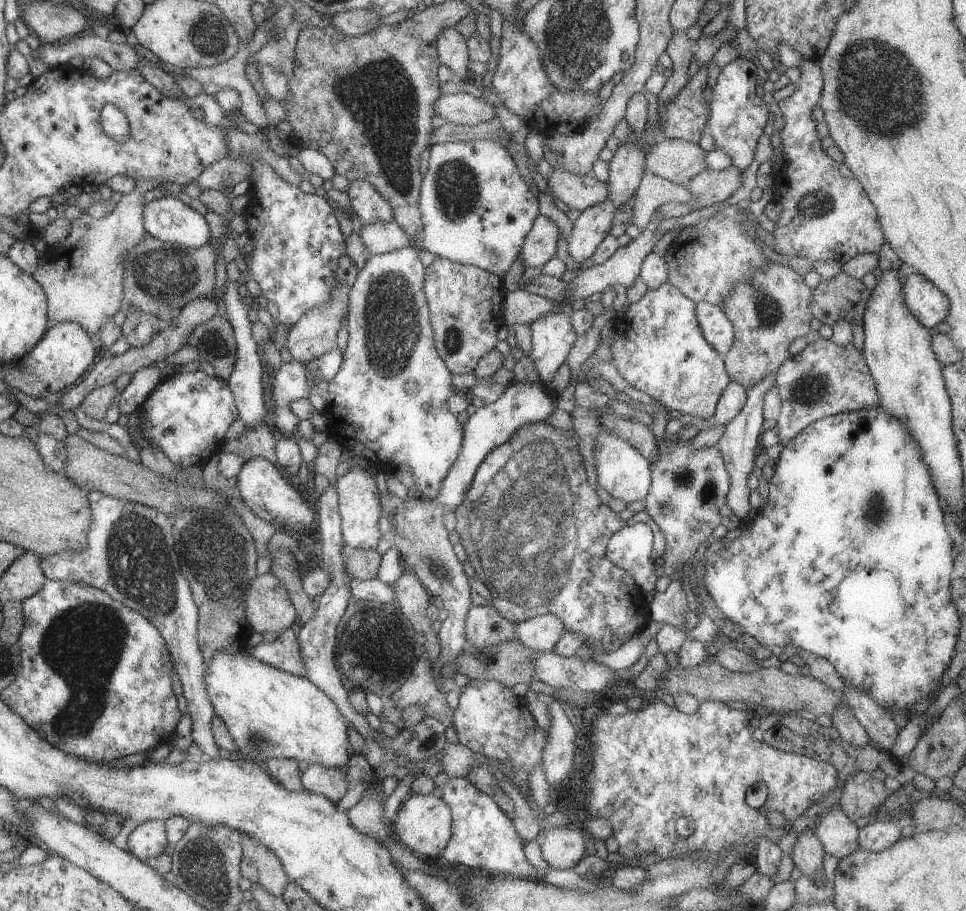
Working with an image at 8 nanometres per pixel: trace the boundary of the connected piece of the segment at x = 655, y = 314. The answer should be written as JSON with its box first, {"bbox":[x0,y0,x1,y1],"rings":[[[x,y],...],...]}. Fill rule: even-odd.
{"bbox":[599,281,731,421],"rings":[[[669,281],[663,282],[659,287],[648,290],[637,302],[630,303],[628,310],[614,319],[612,344],[602,339],[599,343],[610,347],[612,359],[609,362],[634,388],[648,393],[670,412],[677,411],[712,421],[720,395],[731,380],[726,372],[723,356],[704,338],[696,307],[697,303],[682,294],[676,286],[672,286]]]}

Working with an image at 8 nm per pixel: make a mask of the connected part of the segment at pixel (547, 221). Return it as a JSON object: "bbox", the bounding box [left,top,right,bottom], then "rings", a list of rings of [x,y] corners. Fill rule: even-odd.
{"bbox":[520,214,560,268],"rings":[[[539,214],[524,239],[520,255],[525,268],[543,268],[544,264],[557,254],[557,242],[560,240],[560,228],[549,218]]]}

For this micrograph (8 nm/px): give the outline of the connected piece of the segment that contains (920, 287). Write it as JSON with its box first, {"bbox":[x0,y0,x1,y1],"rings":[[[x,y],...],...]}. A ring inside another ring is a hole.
{"bbox":[903,270,948,331],"rings":[[[907,270],[904,277],[903,297],[912,314],[930,331],[940,322],[944,322],[948,316],[948,298],[940,294],[940,290],[932,282],[928,282],[922,274],[910,274],[910,270]]]}

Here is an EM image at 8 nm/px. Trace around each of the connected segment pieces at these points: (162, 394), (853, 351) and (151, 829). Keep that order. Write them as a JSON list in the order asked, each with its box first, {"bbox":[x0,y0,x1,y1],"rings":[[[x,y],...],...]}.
[{"bbox":[139,371,239,468],"rings":[[[176,371],[160,381],[139,409],[147,421],[145,438],[158,447],[179,468],[204,466],[215,452],[221,450],[226,431],[239,410],[229,383],[211,377],[205,371]]]},{"bbox":[775,337,880,445],"rings":[[[819,337],[808,343],[800,353],[784,359],[780,368],[777,368],[775,386],[779,388],[782,403],[776,431],[783,445],[818,419],[880,405],[875,380],[863,351],[853,343],[838,346],[832,338]]]},{"bbox":[126,819,169,861],"rings":[[[154,819],[137,825],[128,835],[126,844],[126,850],[141,861],[148,860],[151,856],[160,856],[169,844],[165,821]]]}]

